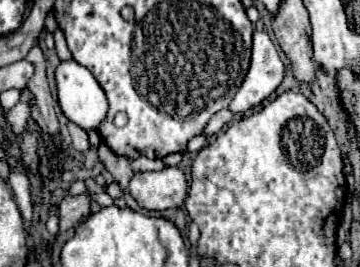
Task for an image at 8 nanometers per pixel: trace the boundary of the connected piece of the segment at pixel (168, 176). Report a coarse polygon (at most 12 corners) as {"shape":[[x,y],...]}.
{"shape":[[179,167],[135,173],[129,191],[145,209],[183,207]]}

